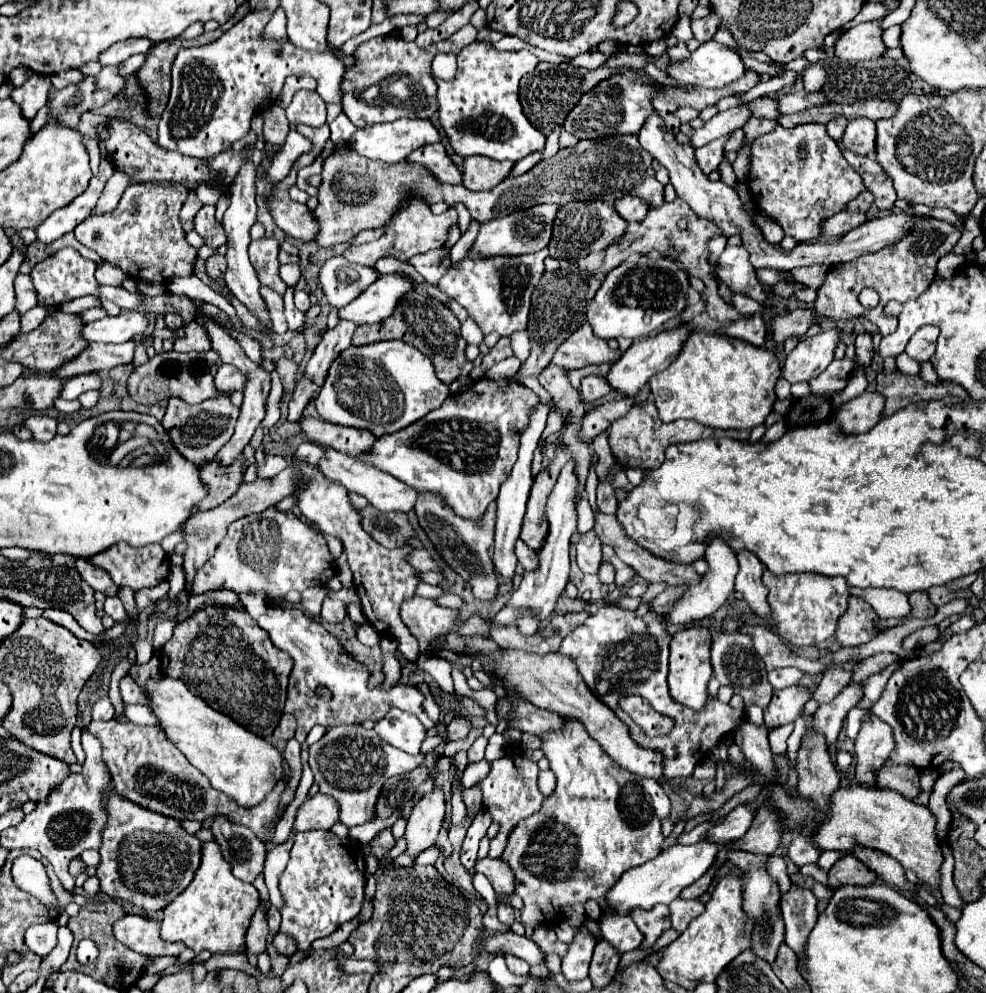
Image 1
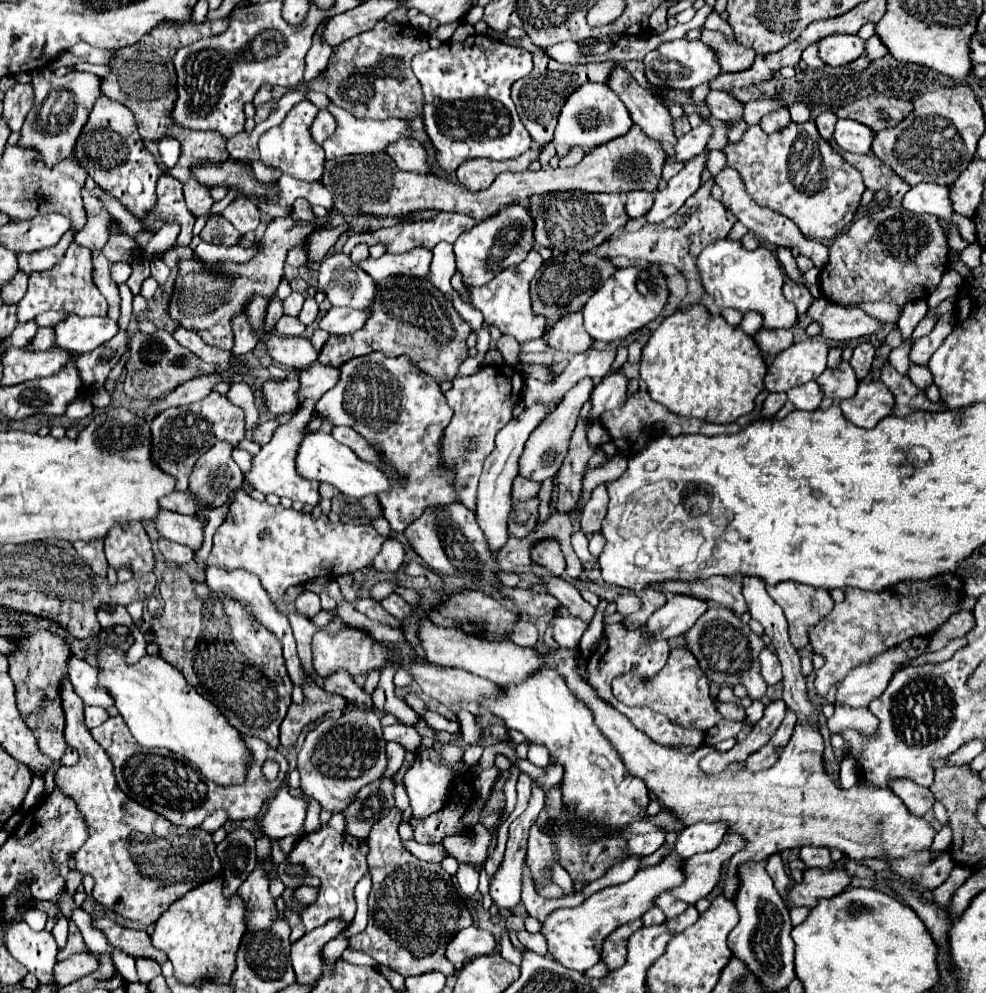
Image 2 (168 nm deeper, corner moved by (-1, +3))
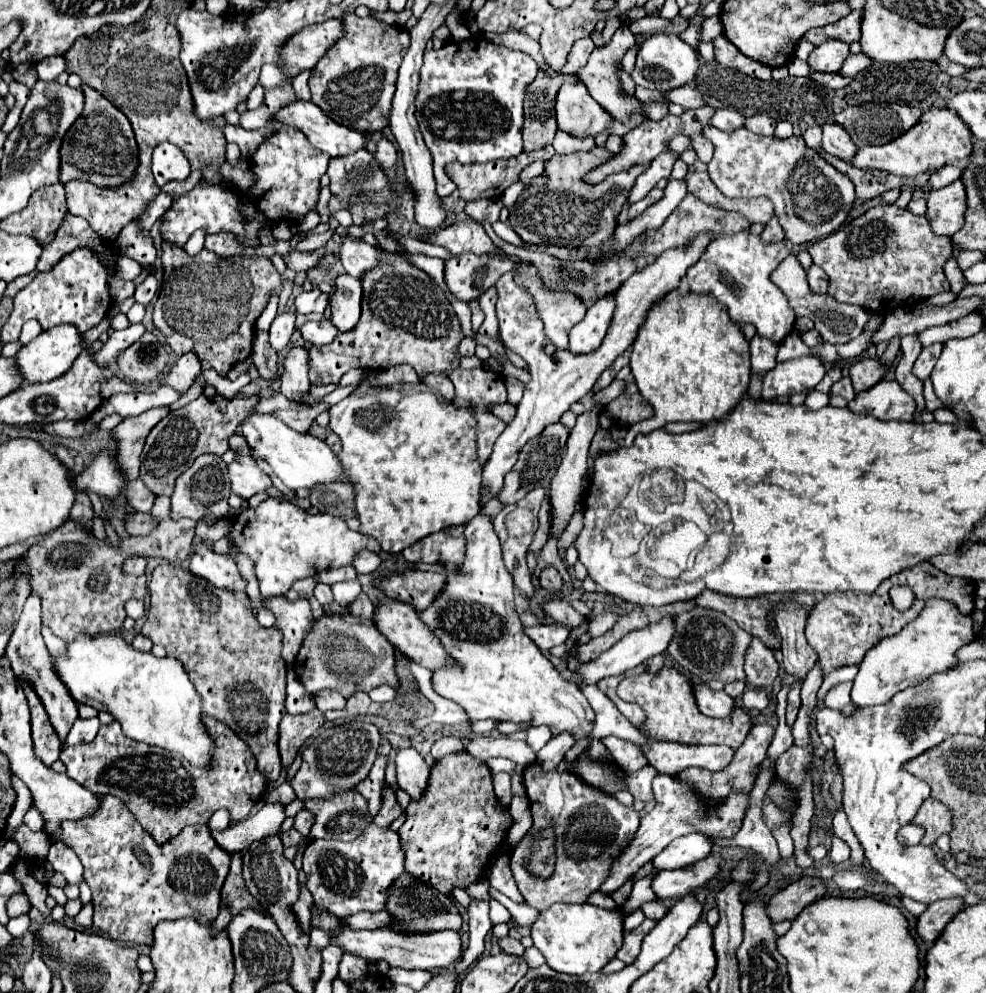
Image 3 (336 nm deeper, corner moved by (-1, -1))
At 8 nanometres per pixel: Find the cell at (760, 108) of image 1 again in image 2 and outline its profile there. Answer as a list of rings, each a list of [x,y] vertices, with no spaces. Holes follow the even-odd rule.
[[[710,90],[704,102],[708,102],[712,116],[718,120],[742,120],[742,106],[744,104],[728,92]]]

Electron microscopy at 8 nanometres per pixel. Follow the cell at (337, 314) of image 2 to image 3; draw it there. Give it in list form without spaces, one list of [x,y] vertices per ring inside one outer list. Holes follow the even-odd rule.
[[[324,320],[324,322],[306,322],[302,324],[302,328],[298,328],[300,336],[314,344],[314,346],[322,346],[322,344],[330,344],[336,336],[338,336],[338,330],[332,326],[330,320]]]

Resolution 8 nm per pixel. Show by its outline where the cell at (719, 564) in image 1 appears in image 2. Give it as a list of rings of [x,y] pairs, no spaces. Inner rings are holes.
[[[674,594],[660,610],[656,610],[648,618],[646,630],[654,638],[664,640],[684,634],[708,610],[708,606],[710,602],[698,602],[698,598],[690,598],[686,594]]]

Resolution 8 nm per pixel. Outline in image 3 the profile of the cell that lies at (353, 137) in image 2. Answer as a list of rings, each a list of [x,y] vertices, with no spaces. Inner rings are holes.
[[[290,102],[276,112],[276,120],[304,132],[314,148],[330,154],[332,158],[352,154],[368,142],[368,134],[336,124],[312,102]]]

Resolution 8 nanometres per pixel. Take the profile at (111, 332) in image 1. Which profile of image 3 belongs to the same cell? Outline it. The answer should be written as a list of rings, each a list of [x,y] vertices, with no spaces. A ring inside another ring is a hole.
[[[62,324],[62,326],[50,328],[46,332],[40,332],[32,342],[22,346],[20,352],[14,356],[16,370],[18,370],[18,374],[22,374],[24,382],[28,382],[28,384],[48,382],[48,380],[54,380],[54,378],[62,376],[72,366],[74,358],[82,350],[86,350],[86,348],[82,344],[82,336],[78,334],[78,330],[70,324]]]

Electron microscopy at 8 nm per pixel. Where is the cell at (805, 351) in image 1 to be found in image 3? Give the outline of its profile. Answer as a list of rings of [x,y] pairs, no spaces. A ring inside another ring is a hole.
[[[804,356],[776,364],[774,370],[764,374],[762,398],[778,400],[802,390],[814,388],[826,374],[826,366],[816,356]]]

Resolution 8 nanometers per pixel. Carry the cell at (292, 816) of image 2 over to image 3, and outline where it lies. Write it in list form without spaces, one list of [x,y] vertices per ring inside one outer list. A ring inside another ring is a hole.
[[[264,804],[250,818],[238,824],[232,824],[226,830],[210,830],[210,834],[214,842],[222,846],[222,850],[226,850],[228,854],[234,854],[248,848],[256,840],[262,840],[266,836],[280,832],[284,818],[286,814],[282,804]]]

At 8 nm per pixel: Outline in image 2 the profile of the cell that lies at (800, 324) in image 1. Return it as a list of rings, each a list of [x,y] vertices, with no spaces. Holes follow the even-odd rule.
[[[818,298],[808,308],[808,316],[822,326],[822,336],[832,342],[870,336],[882,328],[880,320],[868,316],[860,308],[844,308]]]

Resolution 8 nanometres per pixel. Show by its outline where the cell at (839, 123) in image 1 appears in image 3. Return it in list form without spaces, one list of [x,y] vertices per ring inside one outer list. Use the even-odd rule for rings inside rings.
[[[814,125],[802,133],[806,145],[816,151],[819,150],[822,140],[822,128],[820,125]]]

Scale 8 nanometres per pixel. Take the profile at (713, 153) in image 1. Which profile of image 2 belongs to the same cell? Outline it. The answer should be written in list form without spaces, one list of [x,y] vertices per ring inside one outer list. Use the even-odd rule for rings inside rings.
[[[708,150],[698,154],[698,158],[684,164],[684,168],[668,182],[668,188],[662,192],[656,192],[654,206],[650,214],[646,214],[648,222],[662,222],[668,216],[672,216],[684,202],[700,188],[702,184],[702,172],[706,170]]]

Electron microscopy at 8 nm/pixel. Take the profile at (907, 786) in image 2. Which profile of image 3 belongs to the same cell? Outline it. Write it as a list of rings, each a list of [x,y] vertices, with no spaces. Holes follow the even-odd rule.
[[[928,798],[920,806],[920,810],[918,810],[918,814],[914,816],[912,822],[924,826],[924,830],[926,830],[926,834],[920,842],[922,846],[932,846],[938,836],[952,832],[952,814],[950,814],[950,810],[934,798]]]

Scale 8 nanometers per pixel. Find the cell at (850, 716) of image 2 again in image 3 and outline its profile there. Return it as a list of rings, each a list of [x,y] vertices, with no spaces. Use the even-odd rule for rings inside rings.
[[[844,682],[844,684],[830,688],[826,698],[824,698],[824,704],[828,708],[834,708],[834,710],[844,708],[846,704],[850,704],[850,688],[852,688],[852,682]]]

